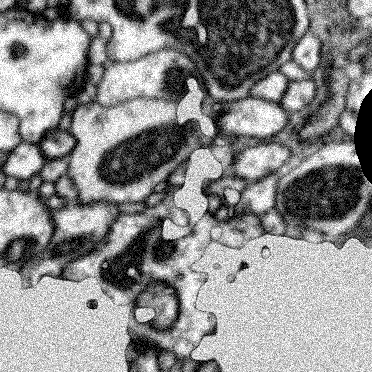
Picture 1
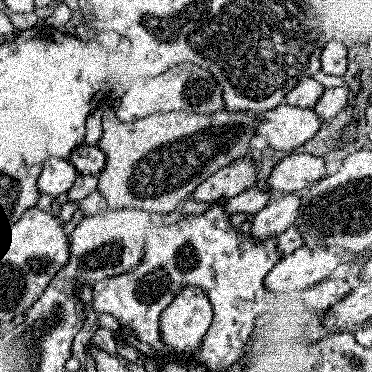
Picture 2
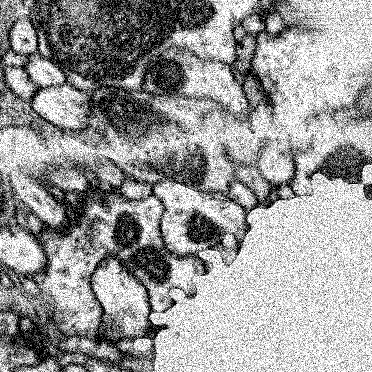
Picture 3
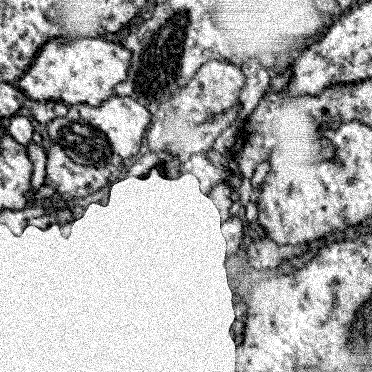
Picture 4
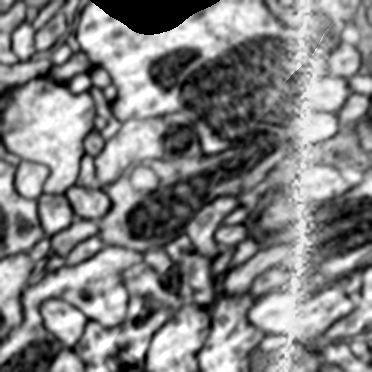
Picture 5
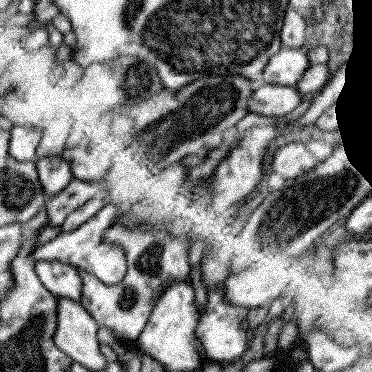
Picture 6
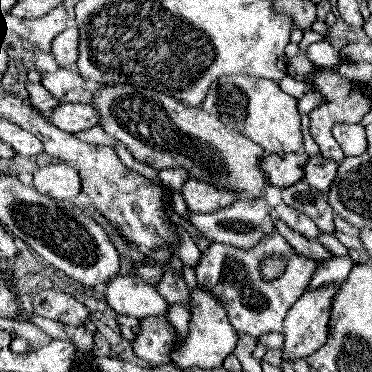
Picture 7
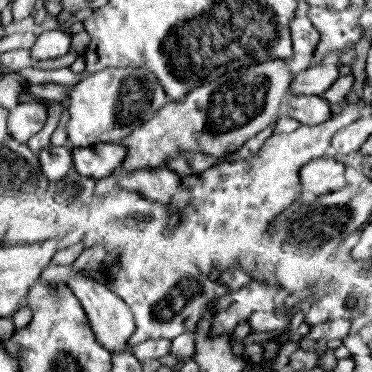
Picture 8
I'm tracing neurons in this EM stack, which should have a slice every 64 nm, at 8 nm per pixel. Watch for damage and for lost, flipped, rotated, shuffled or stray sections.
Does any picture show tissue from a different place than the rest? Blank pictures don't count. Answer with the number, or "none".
4

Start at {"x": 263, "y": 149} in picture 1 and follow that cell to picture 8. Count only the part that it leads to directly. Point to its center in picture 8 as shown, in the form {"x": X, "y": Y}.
{"x": 321, "y": 176}

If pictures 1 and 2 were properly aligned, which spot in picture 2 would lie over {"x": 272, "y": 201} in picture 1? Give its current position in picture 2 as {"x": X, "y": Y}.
{"x": 299, "y": 210}

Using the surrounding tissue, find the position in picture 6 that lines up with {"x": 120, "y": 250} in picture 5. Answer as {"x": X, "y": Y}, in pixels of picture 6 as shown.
{"x": 117, "y": 206}

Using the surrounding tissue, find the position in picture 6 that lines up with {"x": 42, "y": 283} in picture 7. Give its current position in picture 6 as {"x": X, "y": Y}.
{"x": 318, "y": 266}

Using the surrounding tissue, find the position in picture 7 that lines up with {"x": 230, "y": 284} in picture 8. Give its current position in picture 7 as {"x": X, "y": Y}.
{"x": 162, "y": 287}

